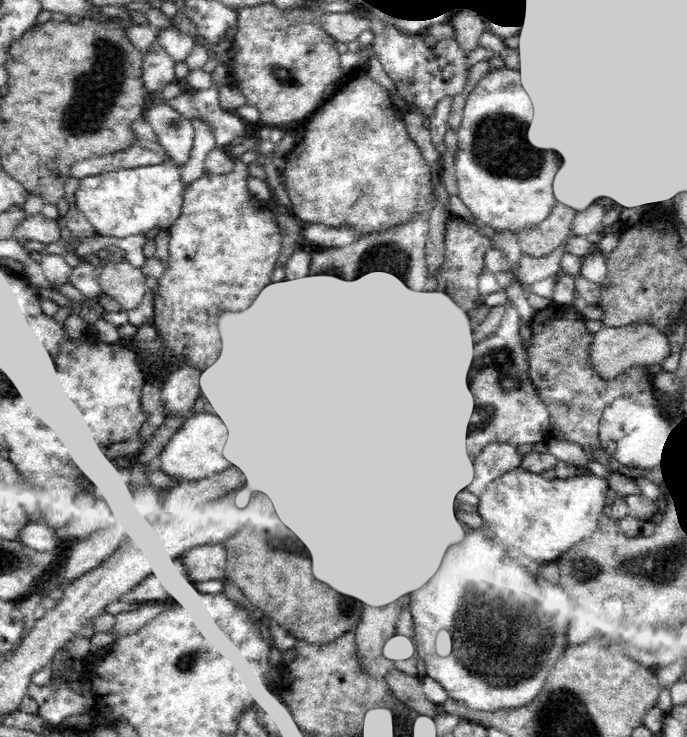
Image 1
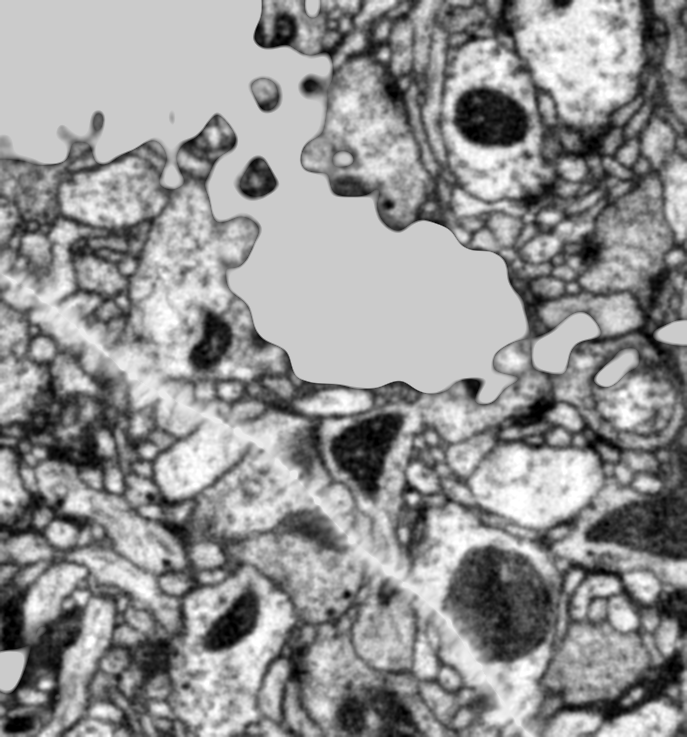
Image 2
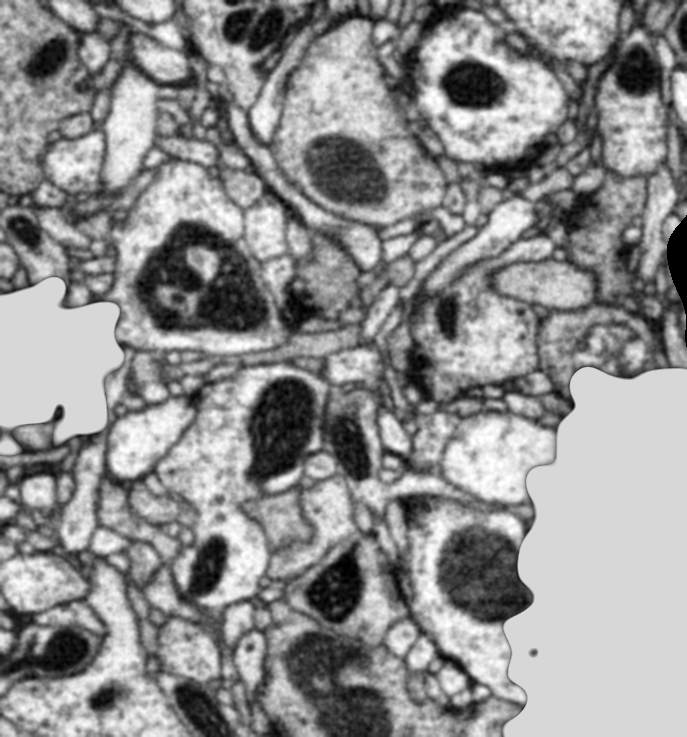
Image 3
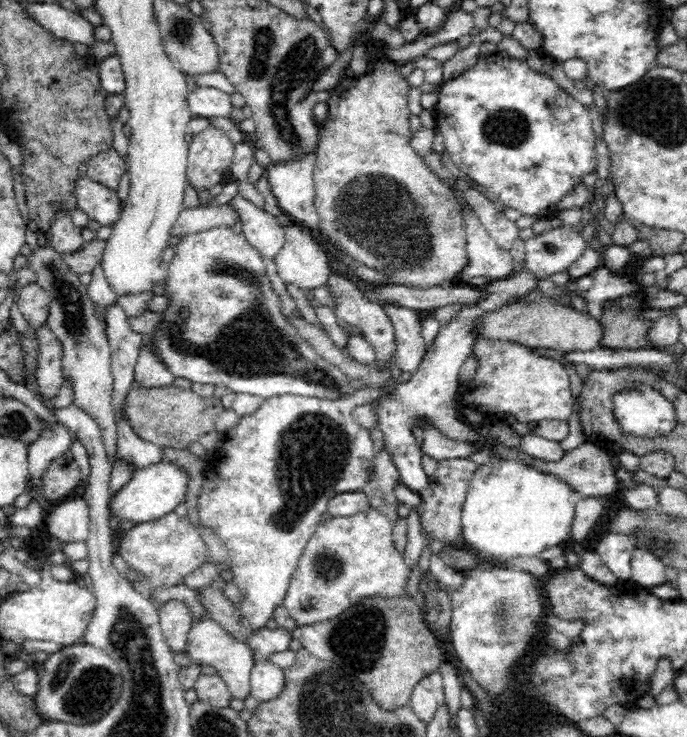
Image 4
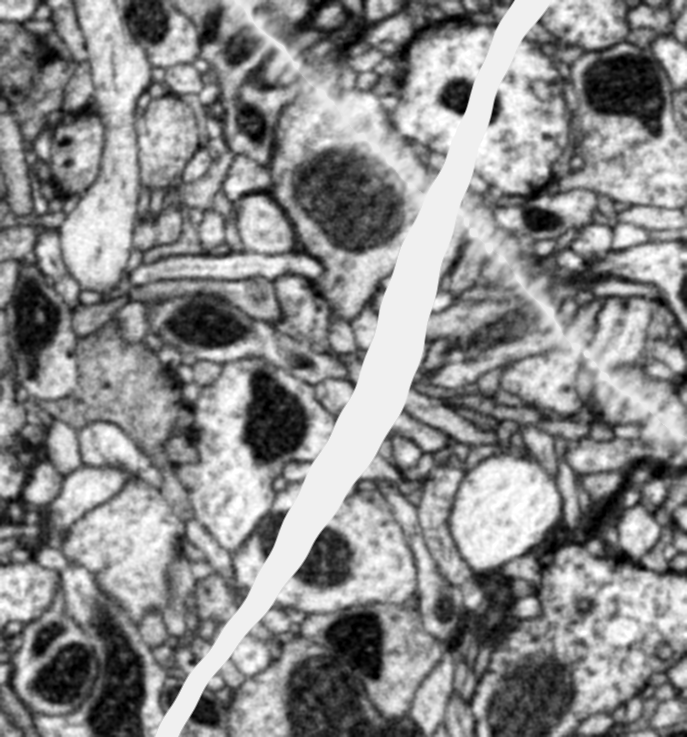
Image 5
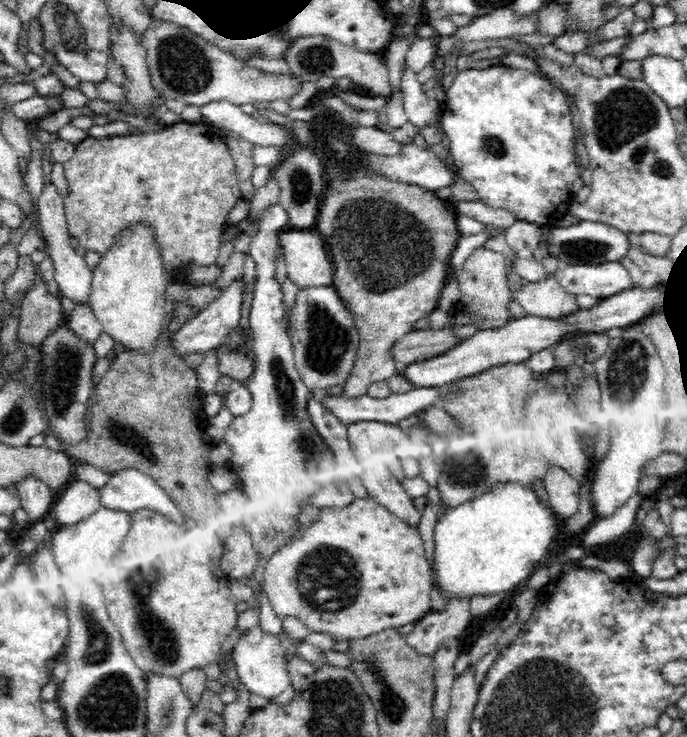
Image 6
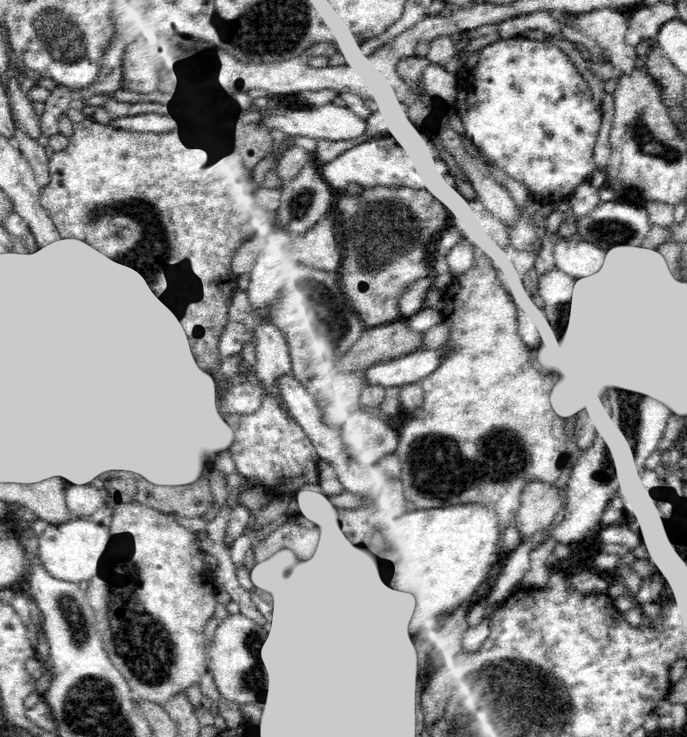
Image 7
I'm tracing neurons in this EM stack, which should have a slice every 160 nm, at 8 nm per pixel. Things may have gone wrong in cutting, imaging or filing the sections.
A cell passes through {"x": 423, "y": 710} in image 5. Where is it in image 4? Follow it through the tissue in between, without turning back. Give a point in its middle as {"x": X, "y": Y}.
{"x": 428, "y": 697}

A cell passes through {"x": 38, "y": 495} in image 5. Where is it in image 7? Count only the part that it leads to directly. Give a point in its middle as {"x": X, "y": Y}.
{"x": 82, "y": 499}

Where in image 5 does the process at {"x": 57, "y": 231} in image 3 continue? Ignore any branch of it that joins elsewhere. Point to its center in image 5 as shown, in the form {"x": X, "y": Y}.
{"x": 12, "y": 162}

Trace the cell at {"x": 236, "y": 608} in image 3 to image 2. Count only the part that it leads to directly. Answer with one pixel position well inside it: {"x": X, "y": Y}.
{"x": 270, "y": 698}

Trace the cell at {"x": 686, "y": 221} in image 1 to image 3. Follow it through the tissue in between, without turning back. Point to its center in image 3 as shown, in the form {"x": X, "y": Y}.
{"x": 662, "y": 198}

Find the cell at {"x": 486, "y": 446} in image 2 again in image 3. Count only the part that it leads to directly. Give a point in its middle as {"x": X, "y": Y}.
{"x": 433, "y": 431}

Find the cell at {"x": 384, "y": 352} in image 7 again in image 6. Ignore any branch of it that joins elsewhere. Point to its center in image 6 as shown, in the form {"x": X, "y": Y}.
{"x": 420, "y": 345}

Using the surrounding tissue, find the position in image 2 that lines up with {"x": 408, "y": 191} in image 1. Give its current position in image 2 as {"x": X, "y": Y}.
{"x": 391, "y": 164}

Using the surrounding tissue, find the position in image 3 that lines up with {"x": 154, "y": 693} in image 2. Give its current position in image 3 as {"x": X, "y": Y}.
{"x": 123, "y": 650}

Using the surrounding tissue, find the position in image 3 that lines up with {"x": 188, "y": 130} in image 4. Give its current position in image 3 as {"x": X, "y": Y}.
{"x": 158, "y": 92}

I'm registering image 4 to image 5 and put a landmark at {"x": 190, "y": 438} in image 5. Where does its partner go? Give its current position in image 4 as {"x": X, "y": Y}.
{"x": 226, "y": 463}

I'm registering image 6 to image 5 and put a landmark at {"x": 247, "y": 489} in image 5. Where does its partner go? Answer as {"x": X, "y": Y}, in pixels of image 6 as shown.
{"x": 291, "y": 520}

